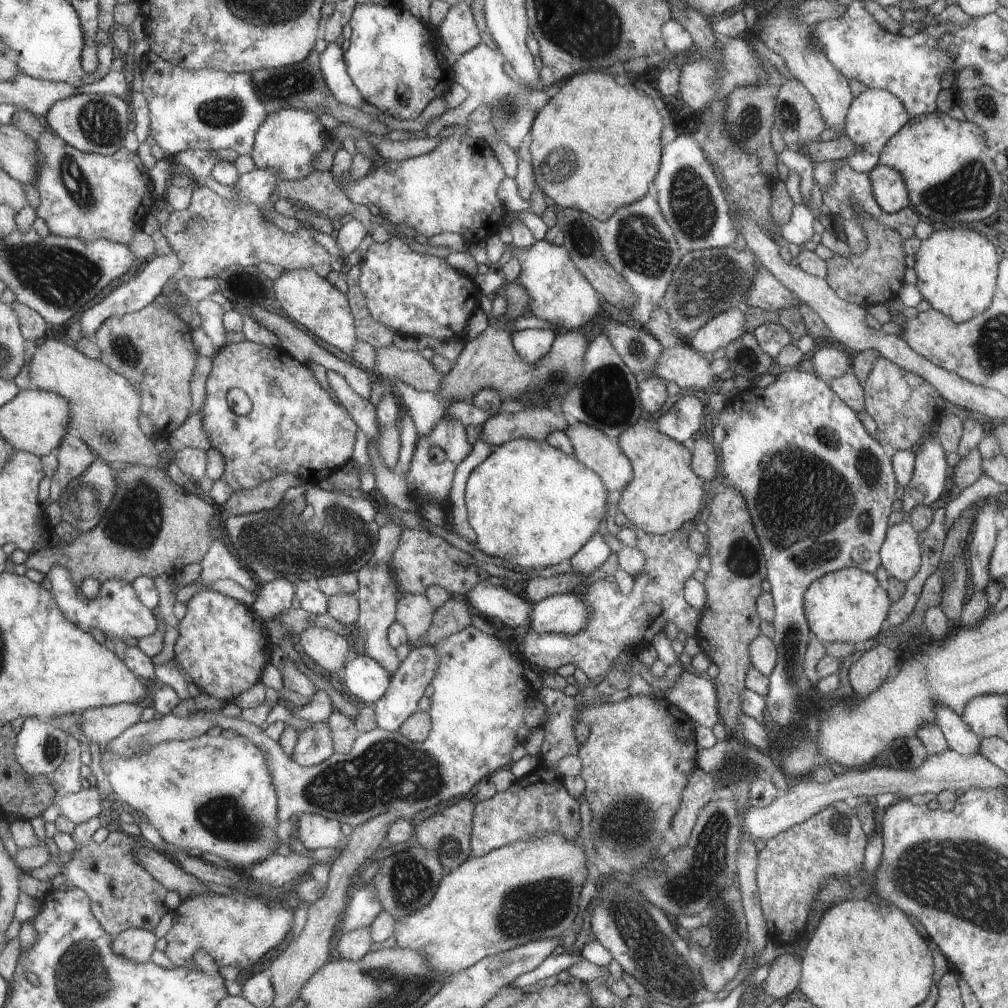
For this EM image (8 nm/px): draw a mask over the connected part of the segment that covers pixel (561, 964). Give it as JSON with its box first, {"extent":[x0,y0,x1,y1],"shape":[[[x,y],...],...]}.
{"extent":[513,953,584,988],"shape":[[[561,953],[559,955],[550,955],[538,968],[530,972],[524,972],[514,980],[513,986],[522,988],[527,985],[544,981],[546,978],[559,974],[563,970],[569,969],[571,966],[581,962],[584,959],[582,954],[577,953]]]}

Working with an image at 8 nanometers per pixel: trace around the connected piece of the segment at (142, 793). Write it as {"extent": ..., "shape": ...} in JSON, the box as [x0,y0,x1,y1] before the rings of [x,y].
{"extent":[101,733,280,868],"shape":[[[204,733],[195,739],[187,741],[166,741],[156,746],[153,746],[146,754],[129,758],[126,757],[114,757],[111,753],[104,753],[102,751],[101,766],[108,777],[109,782],[113,788],[114,797],[119,798],[126,804],[129,804],[132,808],[142,814],[143,818],[152,826],[156,827],[156,830],[160,833],[160,836],[166,843],[177,846],[184,850],[200,850],[200,852],[210,852],[230,860],[231,864],[229,868],[248,868],[252,864],[262,862],[267,859],[272,853],[276,852],[280,846],[279,838],[276,834],[277,830],[277,812],[278,812],[278,800],[276,797],[275,785],[272,782],[271,774],[267,767],[267,757],[264,756],[263,750],[252,744],[246,737],[242,735],[235,736],[234,739],[229,740],[223,735],[217,737],[211,737]]]}

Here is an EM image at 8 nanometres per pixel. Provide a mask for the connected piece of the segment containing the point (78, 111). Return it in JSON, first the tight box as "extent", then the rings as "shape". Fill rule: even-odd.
{"extent":[43,93,130,156],"shape":[[[76,93],[60,99],[43,117],[49,129],[74,148],[85,153],[112,156],[123,147],[128,132],[128,110],[130,106],[118,96]]]}

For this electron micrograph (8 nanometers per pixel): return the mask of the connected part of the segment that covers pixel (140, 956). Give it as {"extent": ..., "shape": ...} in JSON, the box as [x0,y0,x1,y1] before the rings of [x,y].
{"extent":[112,927,158,963],"shape":[[[132,927],[114,937],[112,950],[128,960],[148,963],[152,952],[156,950],[156,940],[158,938],[152,931]]]}

